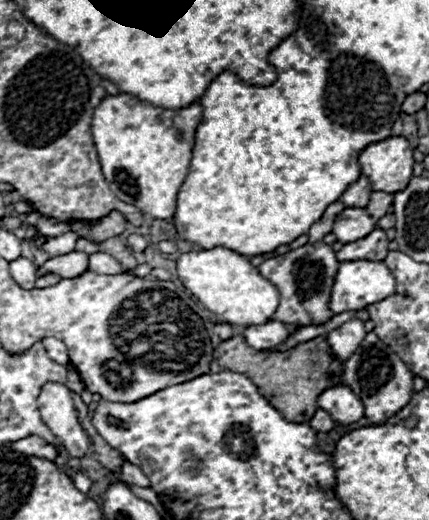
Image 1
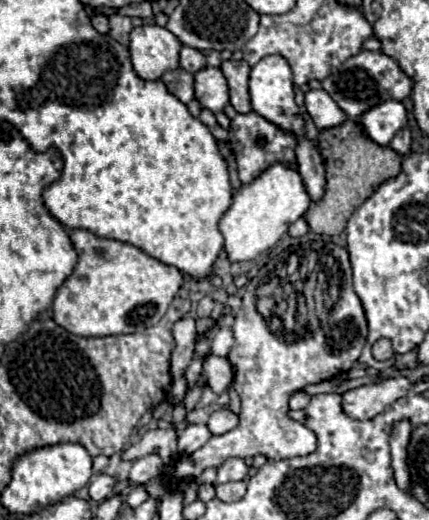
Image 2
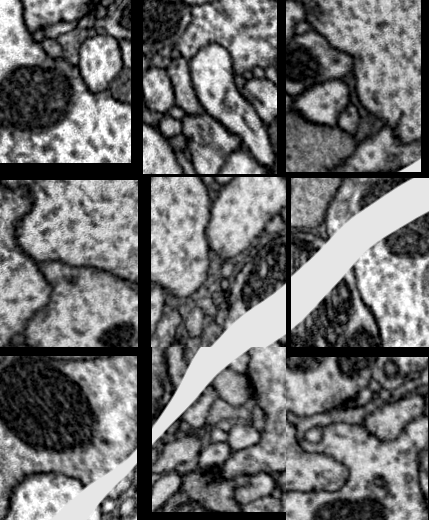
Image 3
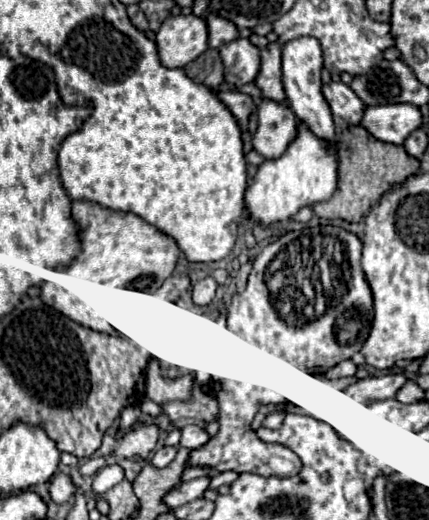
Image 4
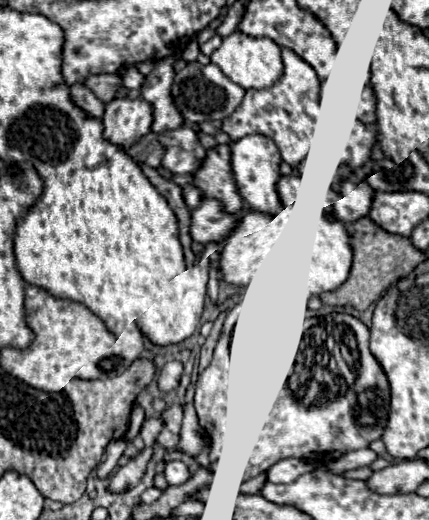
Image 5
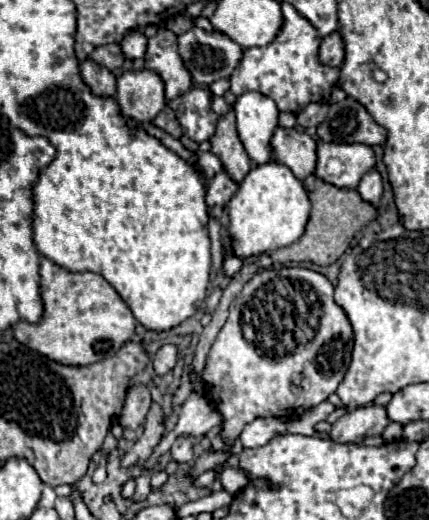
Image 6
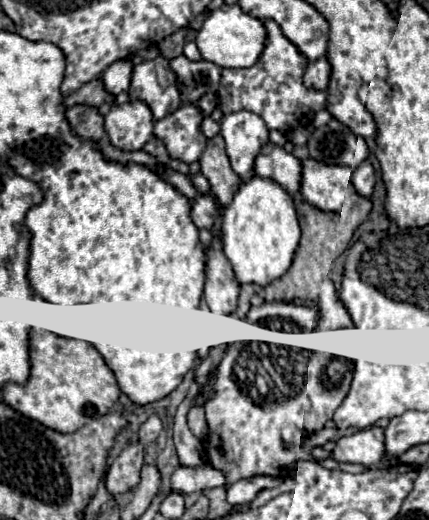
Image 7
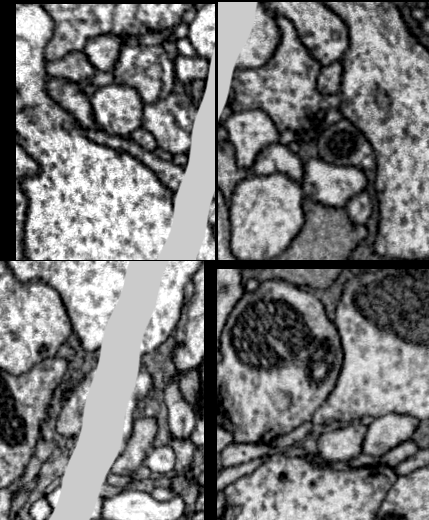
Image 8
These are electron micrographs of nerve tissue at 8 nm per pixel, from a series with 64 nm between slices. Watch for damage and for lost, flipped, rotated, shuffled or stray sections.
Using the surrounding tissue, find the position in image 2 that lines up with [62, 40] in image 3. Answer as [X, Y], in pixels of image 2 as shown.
[112, 25]

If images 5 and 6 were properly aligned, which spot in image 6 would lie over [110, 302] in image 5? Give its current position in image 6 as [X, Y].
[127, 268]

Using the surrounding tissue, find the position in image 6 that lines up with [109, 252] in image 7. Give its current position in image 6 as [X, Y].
[119, 225]

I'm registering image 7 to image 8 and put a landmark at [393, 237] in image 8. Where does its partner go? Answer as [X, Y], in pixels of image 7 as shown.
[393, 208]

